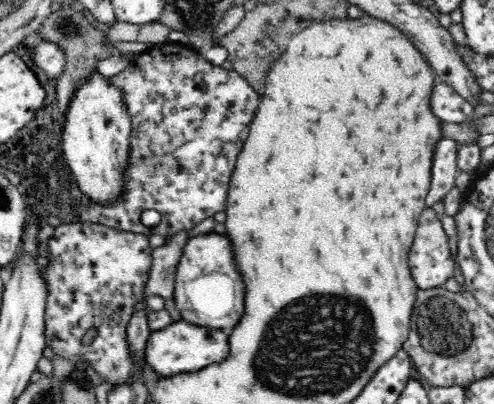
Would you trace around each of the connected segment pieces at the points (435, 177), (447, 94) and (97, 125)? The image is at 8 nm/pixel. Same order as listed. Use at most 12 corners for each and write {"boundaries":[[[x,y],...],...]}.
{"boundaries":[[[436,143],[432,186],[426,206],[441,202],[454,188],[459,143]],[[436,80],[432,112],[444,122],[467,122],[472,105]],[[91,71],[62,112],[61,148],[79,190],[122,192],[130,115]]]}

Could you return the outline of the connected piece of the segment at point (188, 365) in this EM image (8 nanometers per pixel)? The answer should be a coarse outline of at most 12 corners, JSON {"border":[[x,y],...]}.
{"border":[[173,321],[154,331],[145,360],[158,376],[228,358],[223,331]]}

